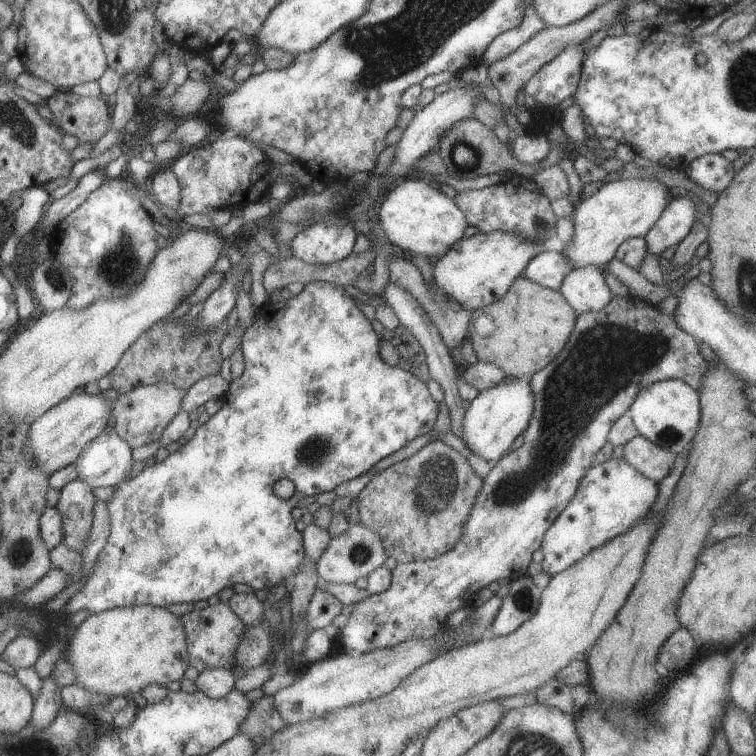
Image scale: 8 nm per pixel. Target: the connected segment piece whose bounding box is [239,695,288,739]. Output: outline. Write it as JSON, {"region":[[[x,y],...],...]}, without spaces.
{"region":[[[264,695],[252,702],[249,715],[242,721],[239,734],[249,737],[263,736],[267,739],[287,724],[274,708],[273,697]]]}

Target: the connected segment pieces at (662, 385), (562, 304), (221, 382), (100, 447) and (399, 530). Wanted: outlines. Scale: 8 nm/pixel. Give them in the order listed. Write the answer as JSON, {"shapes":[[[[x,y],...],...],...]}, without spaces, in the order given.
{"shapes":[[[[680,379],[658,381],[638,393],[629,408],[631,418],[640,435],[659,447],[678,455],[688,450],[700,428],[701,400],[699,391]]],[[[519,276],[508,289],[508,292],[494,304],[485,306],[483,309],[473,310],[474,318],[478,314],[488,314],[495,324],[495,330],[490,335],[479,334],[473,326],[473,320],[469,324],[468,339],[473,343],[473,349],[476,351],[477,358],[480,361],[495,364],[499,366],[508,377],[528,376],[542,370],[547,364],[550,364],[558,353],[568,342],[572,334],[578,313],[570,306],[570,303],[564,298],[559,290],[554,290],[524,276]]],[[[212,375],[200,379],[193,384],[184,395],[181,408],[190,412],[206,404],[208,400],[214,397],[222,398],[223,394],[230,388],[231,382],[224,379],[221,375]]],[[[104,431],[84,447],[75,465],[80,480],[92,488],[106,488],[128,478],[134,461],[130,445],[118,433]]],[[[436,439],[419,450],[415,449],[410,458],[376,472],[354,498],[354,504],[358,507],[361,524],[380,537],[387,557],[395,558],[398,563],[425,561],[450,551],[458,544],[482,487],[483,479],[472,469],[466,457],[441,439]]]]}

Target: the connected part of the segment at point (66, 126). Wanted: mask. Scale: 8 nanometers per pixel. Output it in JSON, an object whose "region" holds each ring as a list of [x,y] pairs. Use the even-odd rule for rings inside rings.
{"region":[[[56,91],[51,97],[48,97],[47,103],[52,114],[54,114],[54,124],[64,134],[76,136],[80,143],[92,145],[97,143],[102,136],[112,129],[111,114],[106,97],[85,97],[77,95],[71,91]]]}

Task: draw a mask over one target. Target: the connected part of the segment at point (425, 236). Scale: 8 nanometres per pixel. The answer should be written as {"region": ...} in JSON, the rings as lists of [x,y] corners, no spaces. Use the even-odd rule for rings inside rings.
{"region":[[[410,176],[395,182],[384,192],[378,205],[378,214],[386,236],[393,245],[430,258],[441,257],[449,252],[450,247],[464,236],[464,230],[469,226],[465,212],[458,208],[454,200],[423,179],[413,179]]]}

